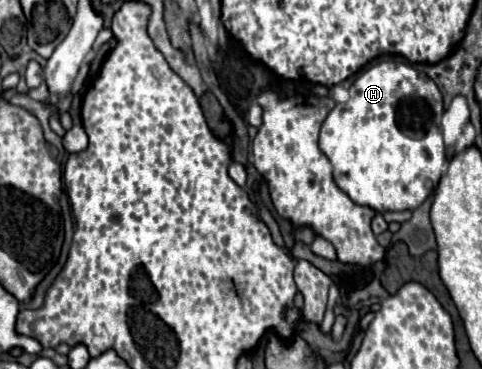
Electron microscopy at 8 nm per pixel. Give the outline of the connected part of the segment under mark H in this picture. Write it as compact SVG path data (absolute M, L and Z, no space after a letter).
M379 61L365 69L349 87L349 101L337 103L323 121L319 147L333 165L333 179L355 203L367 205L379 213L413 211L437 187L447 155L441 133L443 97L439 87L421 71L397 61Z

